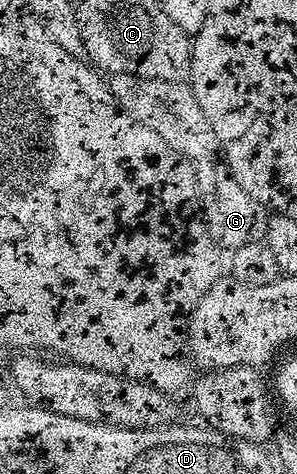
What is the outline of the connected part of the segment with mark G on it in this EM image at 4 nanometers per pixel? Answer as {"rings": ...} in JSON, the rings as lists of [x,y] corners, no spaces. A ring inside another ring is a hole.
{"rings":[[[112,74],[109,78],[109,85],[113,100],[124,114],[128,114],[135,122],[145,124],[145,128],[153,128],[153,132],[157,132],[157,136],[161,136],[161,140],[168,142],[181,157],[188,160],[200,158],[200,162],[194,163],[195,182],[199,186],[197,202],[201,207],[201,217],[203,223],[207,225],[209,236],[220,251],[230,252],[242,248],[244,244],[253,244],[266,239],[269,217],[267,207],[262,206],[257,200],[253,200],[253,196],[249,196],[249,192],[245,192],[245,188],[241,188],[241,184],[237,184],[237,180],[233,180],[226,161],[221,160],[224,152],[223,145],[217,140],[217,132],[213,132],[209,120],[205,120],[205,112],[201,112],[201,108],[197,104],[197,96],[193,96],[193,88],[187,82],[149,80],[132,74]]]}

